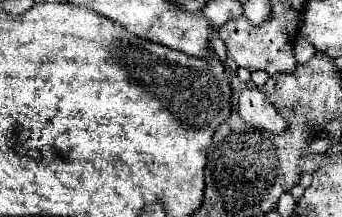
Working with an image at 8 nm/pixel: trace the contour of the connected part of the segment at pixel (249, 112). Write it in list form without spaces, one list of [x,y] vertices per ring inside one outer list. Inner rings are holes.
[[[257,87],[245,88],[237,100],[239,116],[257,128],[265,128],[273,134],[283,134],[289,120],[277,113],[267,97]]]

